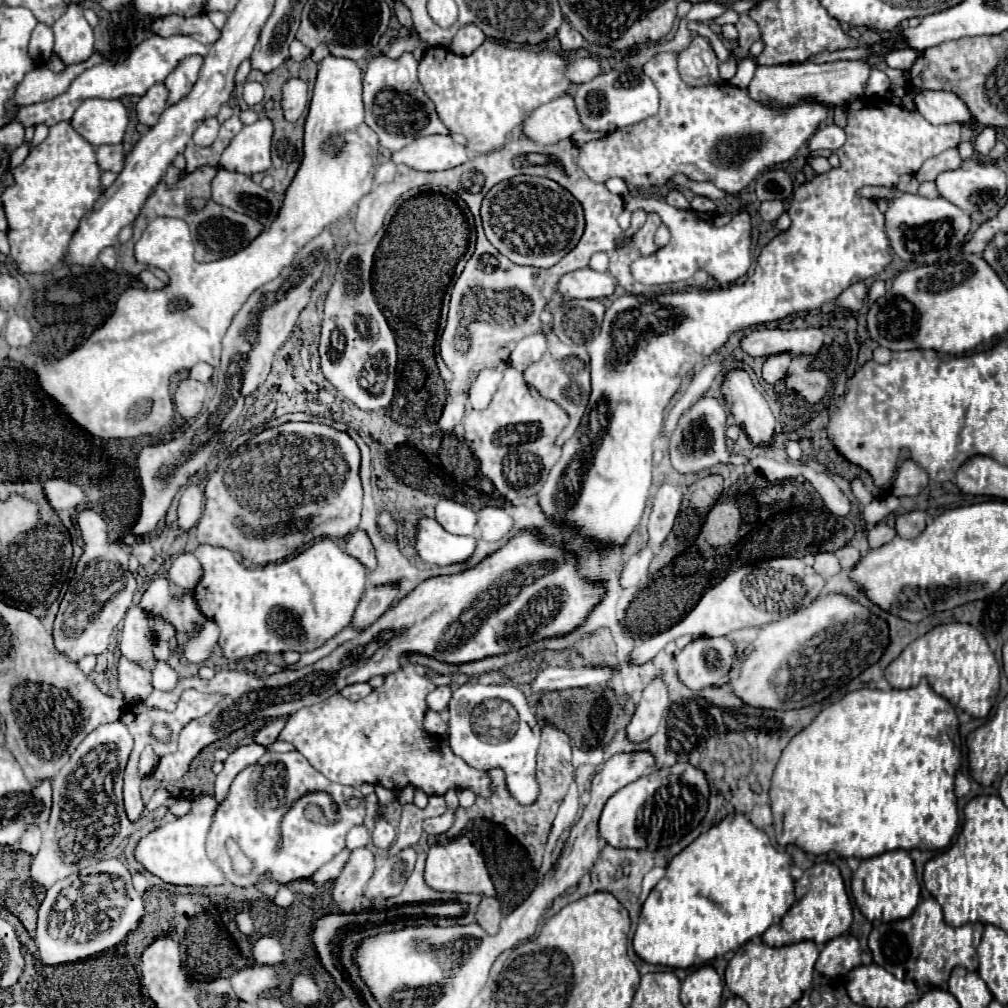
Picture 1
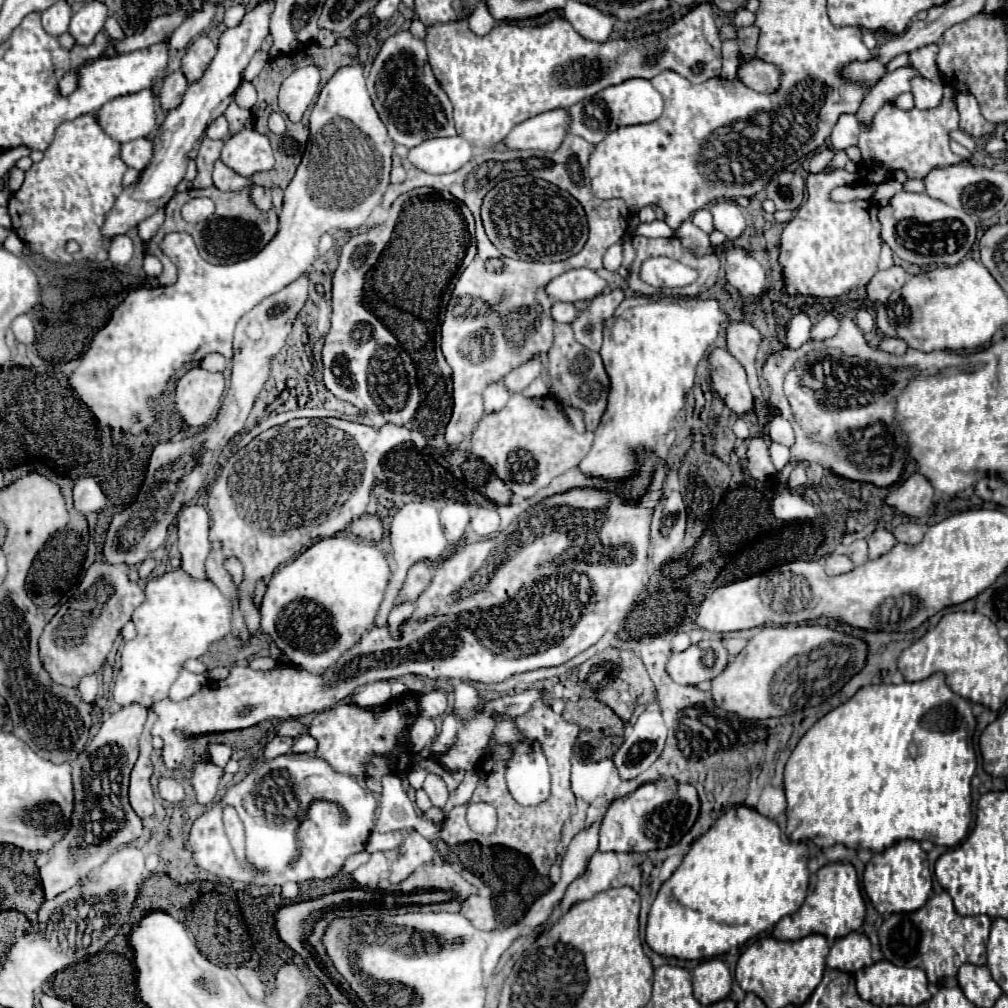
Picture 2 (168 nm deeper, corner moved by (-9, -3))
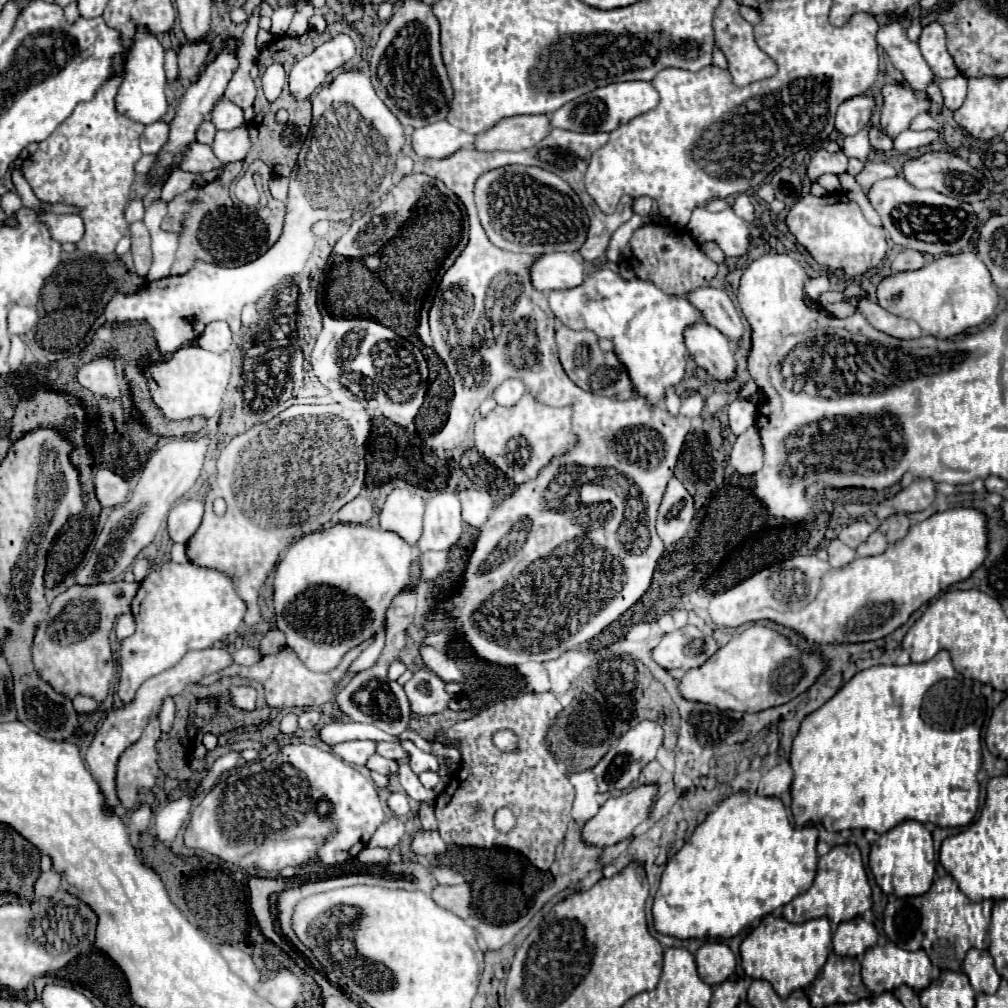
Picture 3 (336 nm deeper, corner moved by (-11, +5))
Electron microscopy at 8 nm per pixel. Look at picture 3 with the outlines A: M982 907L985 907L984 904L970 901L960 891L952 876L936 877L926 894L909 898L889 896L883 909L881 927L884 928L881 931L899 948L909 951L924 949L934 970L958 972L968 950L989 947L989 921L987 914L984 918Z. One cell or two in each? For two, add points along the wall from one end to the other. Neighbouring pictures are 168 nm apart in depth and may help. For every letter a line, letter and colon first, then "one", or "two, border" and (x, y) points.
A: one

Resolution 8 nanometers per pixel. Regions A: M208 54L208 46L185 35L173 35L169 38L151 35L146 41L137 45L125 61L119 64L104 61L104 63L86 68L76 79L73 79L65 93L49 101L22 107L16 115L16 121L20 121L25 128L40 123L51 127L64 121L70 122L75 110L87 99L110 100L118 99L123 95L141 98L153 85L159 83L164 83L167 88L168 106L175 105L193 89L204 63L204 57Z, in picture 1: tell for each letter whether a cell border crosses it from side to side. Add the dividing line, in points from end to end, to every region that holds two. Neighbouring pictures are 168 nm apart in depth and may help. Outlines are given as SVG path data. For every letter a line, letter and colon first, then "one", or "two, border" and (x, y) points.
A: two, border (203, 58), (198, 54), (186, 57), (167, 76), (164, 82)

